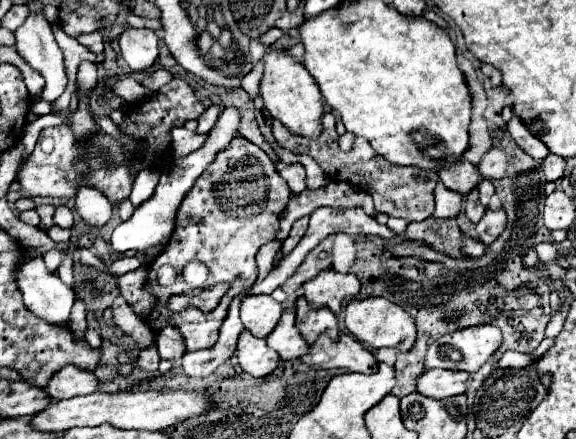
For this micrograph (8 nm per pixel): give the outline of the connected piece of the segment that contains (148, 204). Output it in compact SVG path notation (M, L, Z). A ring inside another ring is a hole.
M234 106L224 108L220 112L216 124L208 132L204 146L198 148L198 150L194 150L194 152L190 152L184 158L172 160L172 164L168 166L168 170L164 170L160 174L160 182L154 188L154 194L148 200L144 200L140 206L136 206L134 214L128 220L124 220L122 224L118 224L114 228L114 232L112 232L112 248L116 252L124 252L124 250L148 252L148 250L154 250L154 248L162 248L164 242L170 238L170 234L174 230L174 218L176 218L176 212L180 208L180 202L190 192L190 188L200 178L200 174L214 162L216 154L222 152L224 148L228 148L228 144L232 142L232 138L238 134L238 128L240 128L240 112Z

